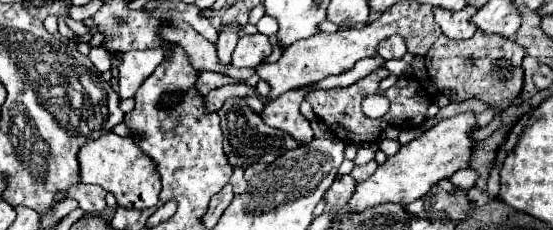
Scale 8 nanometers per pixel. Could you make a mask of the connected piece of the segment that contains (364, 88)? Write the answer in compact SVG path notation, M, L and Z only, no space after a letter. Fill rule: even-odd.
M379 68L379 70L373 70L369 76L365 76L363 80L347 86L347 88L333 88L333 90L317 90L317 92L309 92L305 96L305 100L313 106L317 118L321 118L329 128L331 128L331 134L349 142L349 144L363 144L363 142L377 142L379 140L379 120L371 120L363 114L361 110L361 102L363 98L367 98L369 94L377 94L379 88L379 82L383 78L387 78L389 72L385 68ZM339 90L347 90L347 92L341 92Z

